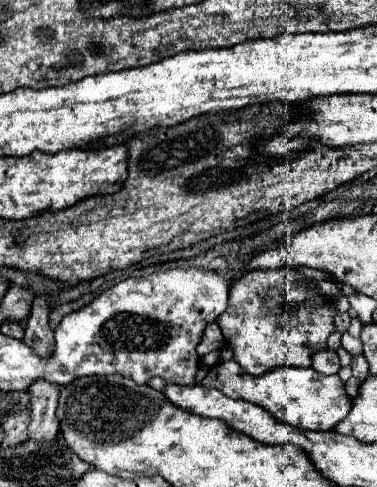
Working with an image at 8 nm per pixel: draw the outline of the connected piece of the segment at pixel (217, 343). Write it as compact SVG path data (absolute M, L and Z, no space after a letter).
M210 323L204 331L204 337L198 345L198 355L206 355L208 351L216 351L216 349L222 349L224 347L224 337L220 333L220 327L216 323Z

